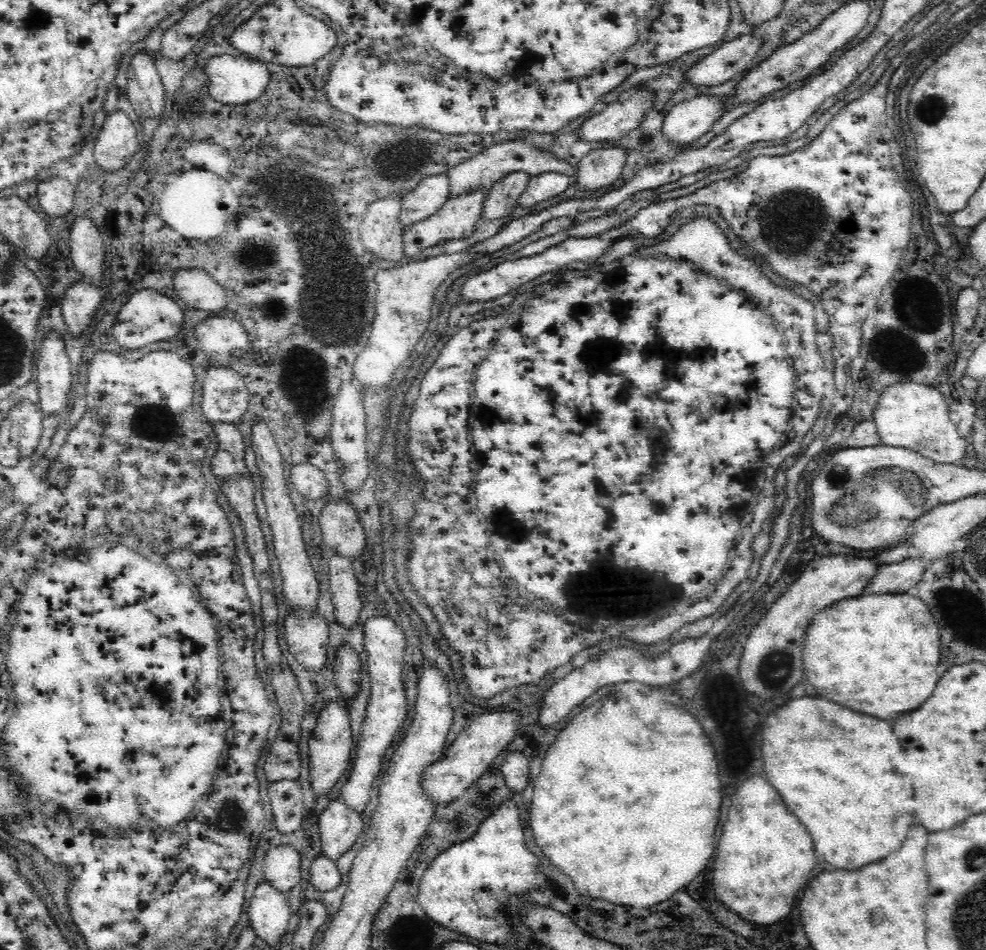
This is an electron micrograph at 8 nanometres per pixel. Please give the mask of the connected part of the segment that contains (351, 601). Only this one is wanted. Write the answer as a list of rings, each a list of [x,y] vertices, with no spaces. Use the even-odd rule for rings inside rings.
[[[332,552],[329,557],[330,594],[333,606],[336,606],[336,622],[347,628],[353,628],[360,616],[362,602],[358,596],[358,582],[354,574],[353,562]]]

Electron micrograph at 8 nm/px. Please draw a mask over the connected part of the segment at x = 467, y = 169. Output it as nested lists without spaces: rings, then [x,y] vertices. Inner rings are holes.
[[[515,139],[493,144],[483,149],[480,154],[469,156],[467,159],[466,162],[457,164],[447,170],[448,179],[450,179],[448,198],[455,197],[460,193],[469,193],[470,191],[489,192],[495,182],[514,171],[524,171],[530,176],[556,172],[566,174],[571,178],[576,172],[576,167],[566,162],[566,160],[561,160],[561,158],[546,151],[540,151],[538,147],[528,143],[526,139]]]

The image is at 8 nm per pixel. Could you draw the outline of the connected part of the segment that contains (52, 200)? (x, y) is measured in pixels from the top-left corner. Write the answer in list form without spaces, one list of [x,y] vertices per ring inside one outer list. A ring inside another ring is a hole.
[[[59,176],[46,178],[38,184],[36,196],[43,211],[50,216],[66,217],[75,205],[75,190],[70,181]]]

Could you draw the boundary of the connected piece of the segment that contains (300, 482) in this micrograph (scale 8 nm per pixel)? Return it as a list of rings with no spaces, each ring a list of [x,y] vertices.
[[[310,463],[295,464],[290,470],[289,482],[303,499],[310,501],[325,496],[329,490],[324,473]]]

